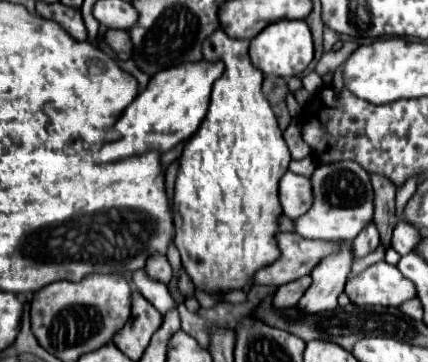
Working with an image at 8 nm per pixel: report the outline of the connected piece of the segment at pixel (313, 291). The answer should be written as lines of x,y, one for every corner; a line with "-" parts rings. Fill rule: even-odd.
338,241
338,251
330,253
328,259
322,259
316,269
312,271
312,285
298,301
300,309
306,311
330,311
338,307
338,295
344,291
344,285
348,281
352,263
354,263
354,251
352,241

